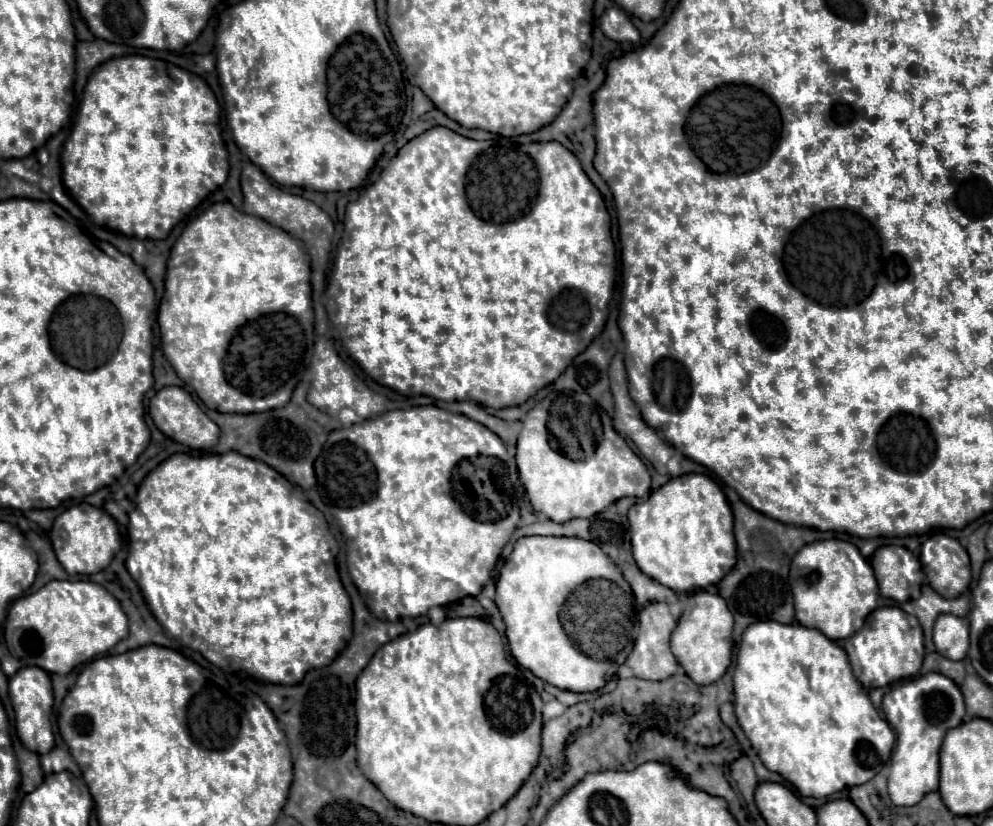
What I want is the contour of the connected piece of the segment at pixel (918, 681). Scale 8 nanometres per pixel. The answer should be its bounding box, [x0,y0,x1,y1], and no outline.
[882,672,965,806]

